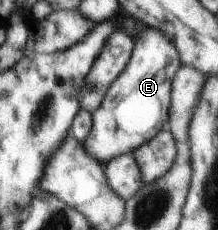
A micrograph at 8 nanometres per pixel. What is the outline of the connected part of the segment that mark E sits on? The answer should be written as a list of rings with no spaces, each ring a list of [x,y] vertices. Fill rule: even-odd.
[[[146,28],[136,38],[133,53],[126,68],[110,85],[100,106],[91,114],[93,125],[89,135],[82,142],[84,150],[104,166],[113,158],[125,155],[126,153],[134,153],[137,148],[152,140],[164,128],[168,128],[171,82],[181,63],[178,51],[175,46],[172,46],[172,42],[168,38],[164,38],[164,36],[160,36],[160,30]]]

